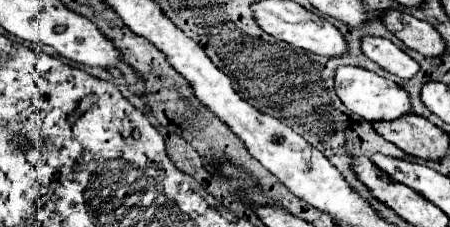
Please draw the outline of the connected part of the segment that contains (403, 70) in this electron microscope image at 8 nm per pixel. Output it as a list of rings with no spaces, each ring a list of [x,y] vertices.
[[[363,37],[361,39],[361,51],[371,61],[375,61],[379,67],[383,67],[385,71],[389,71],[401,79],[411,79],[419,71],[417,61],[413,61],[405,51],[401,51],[389,39]]]

